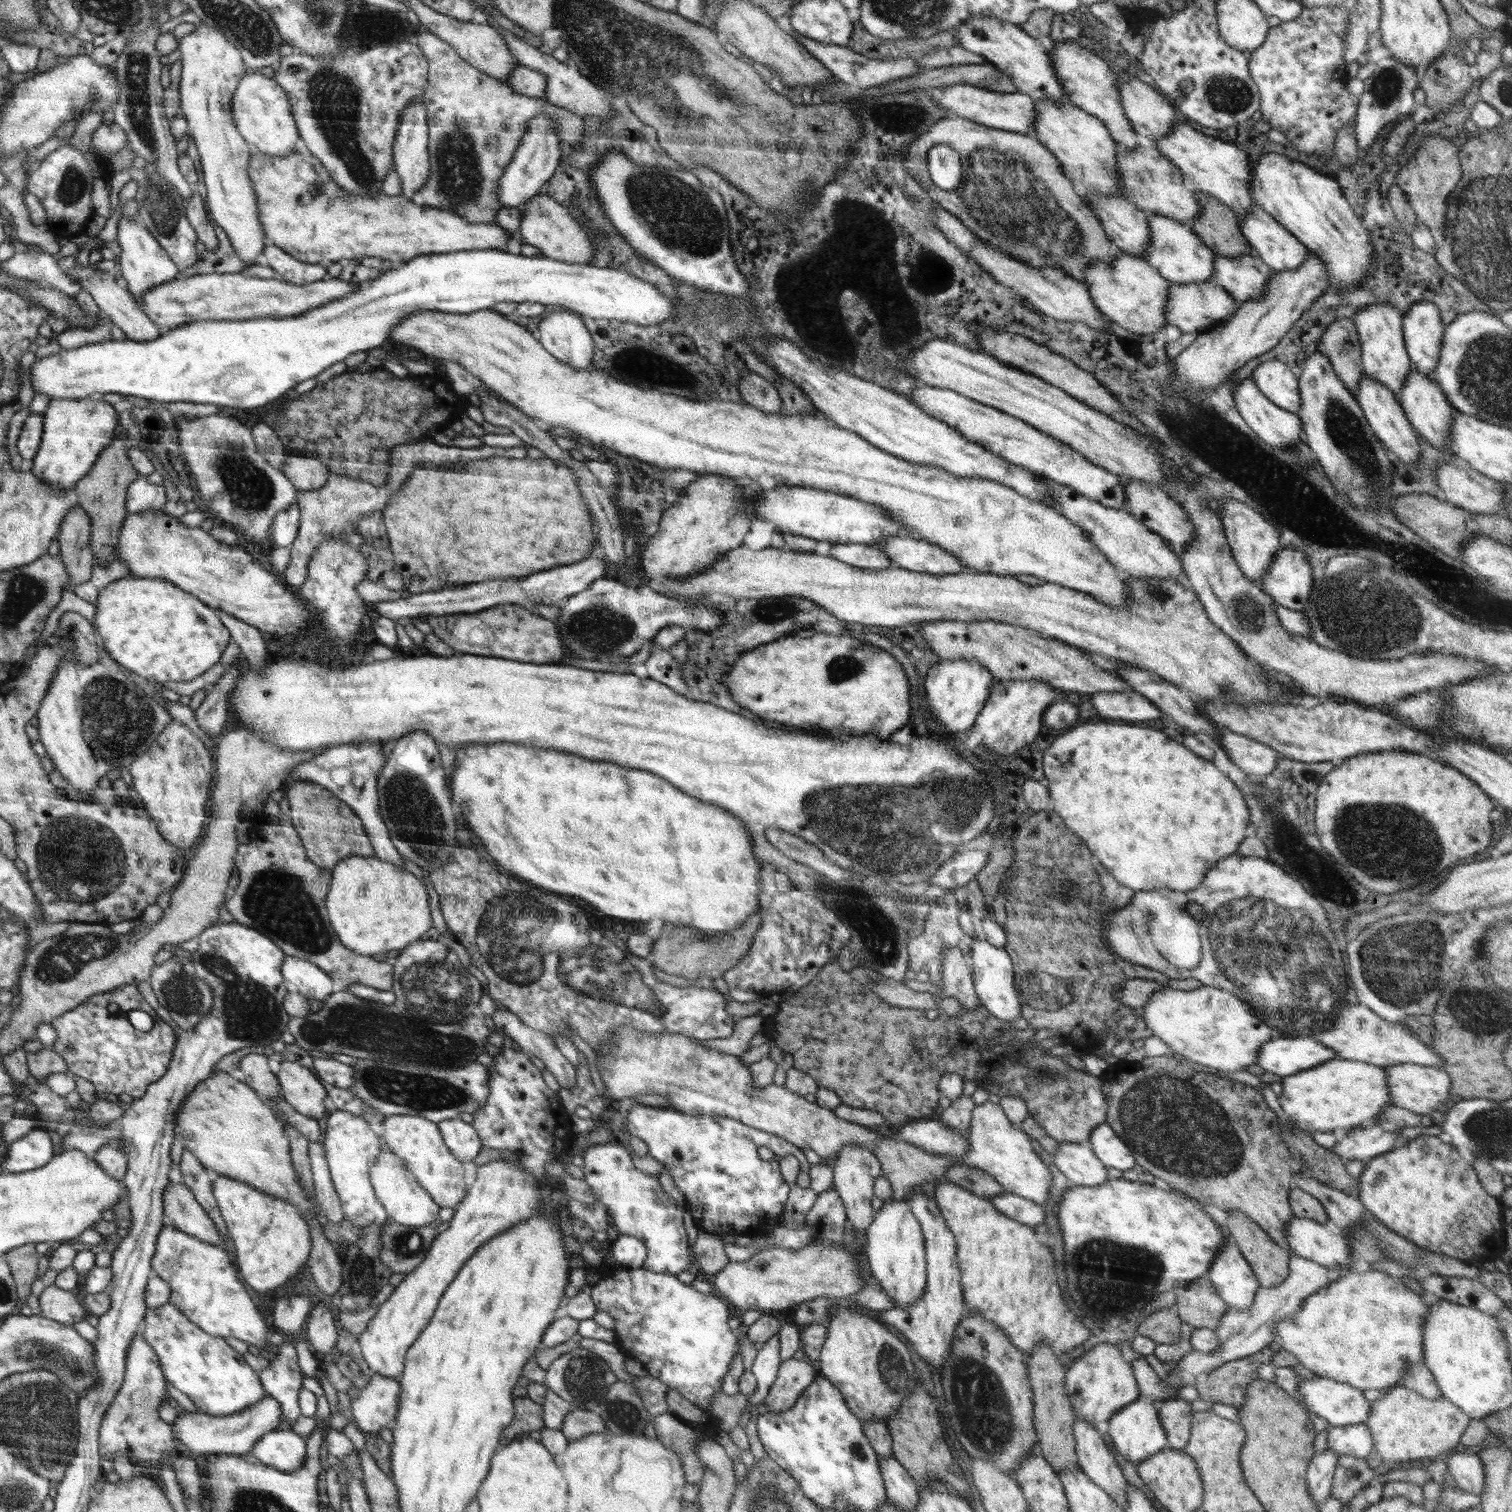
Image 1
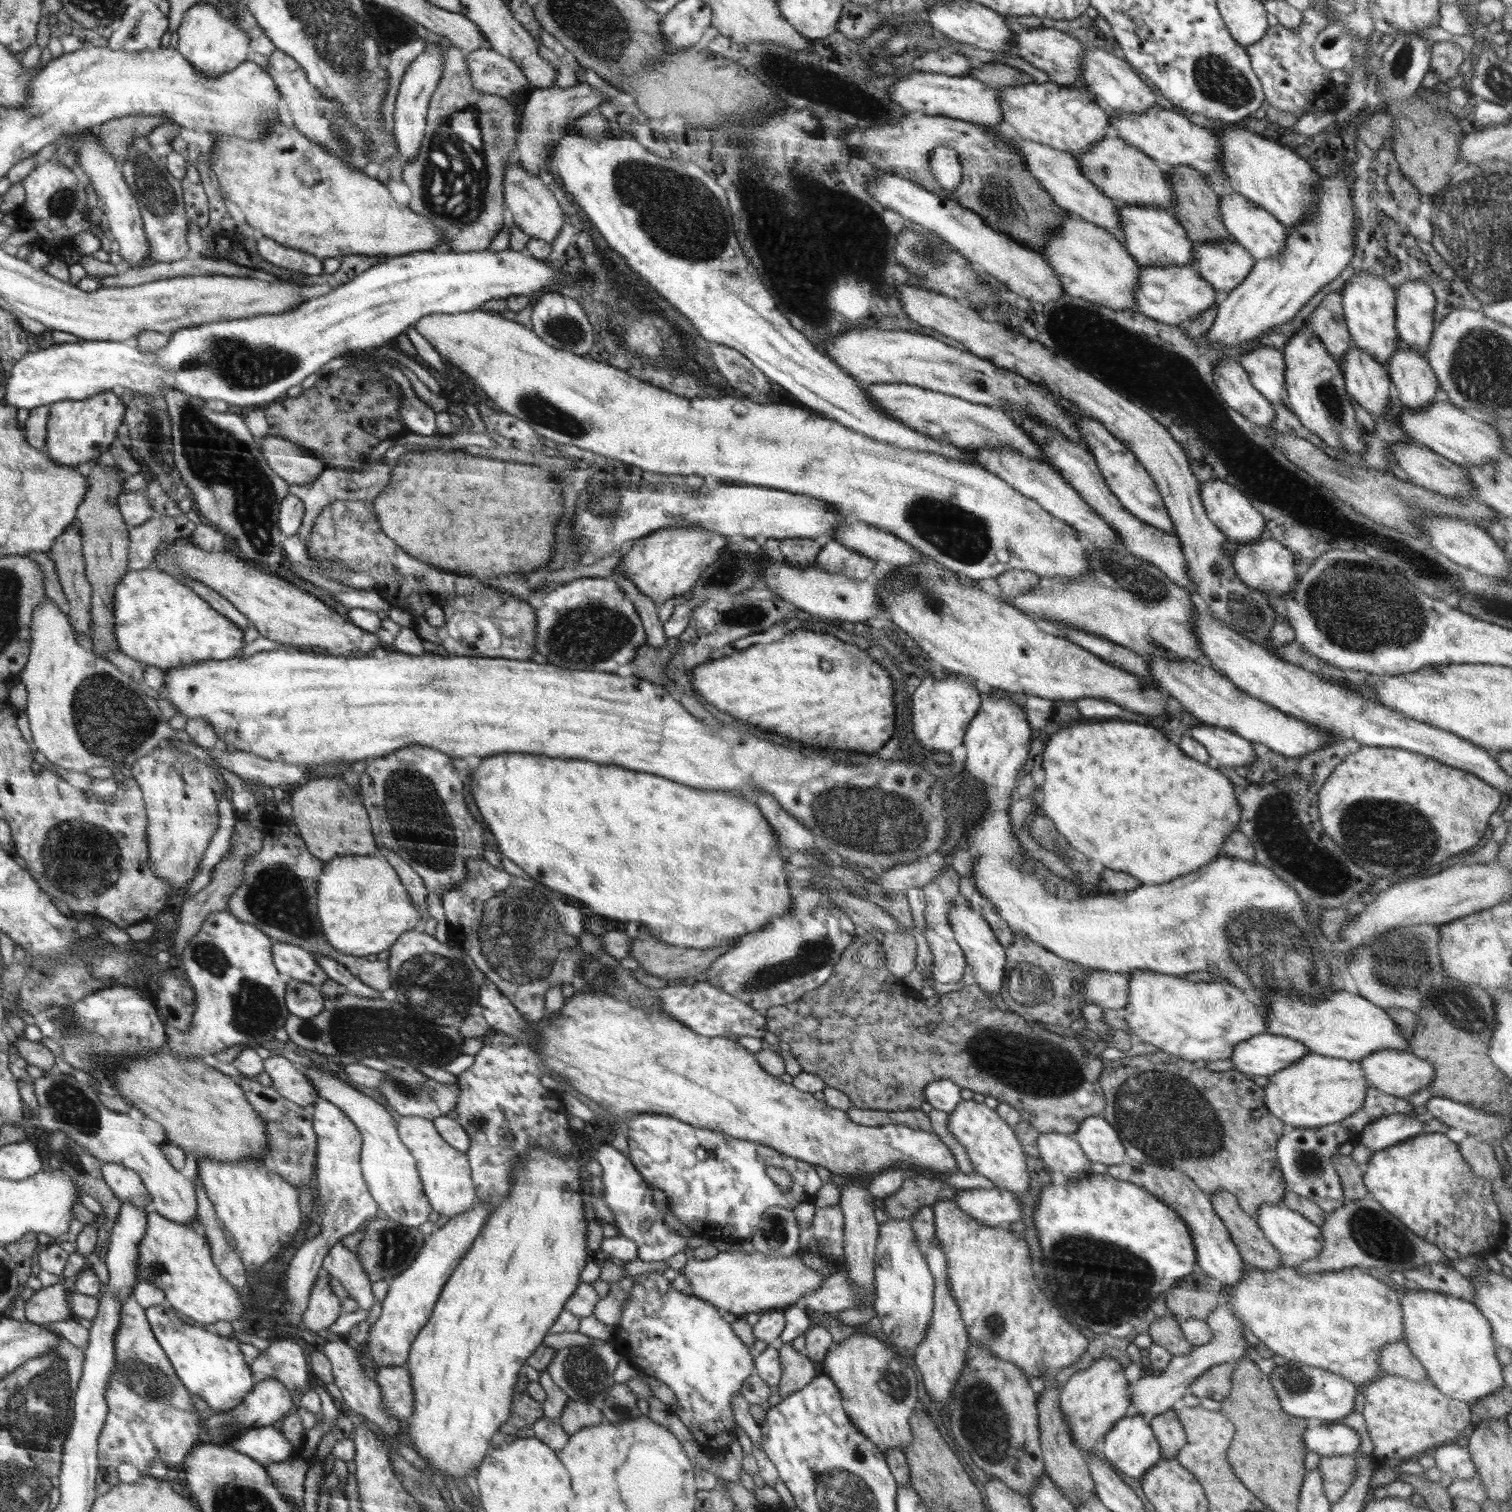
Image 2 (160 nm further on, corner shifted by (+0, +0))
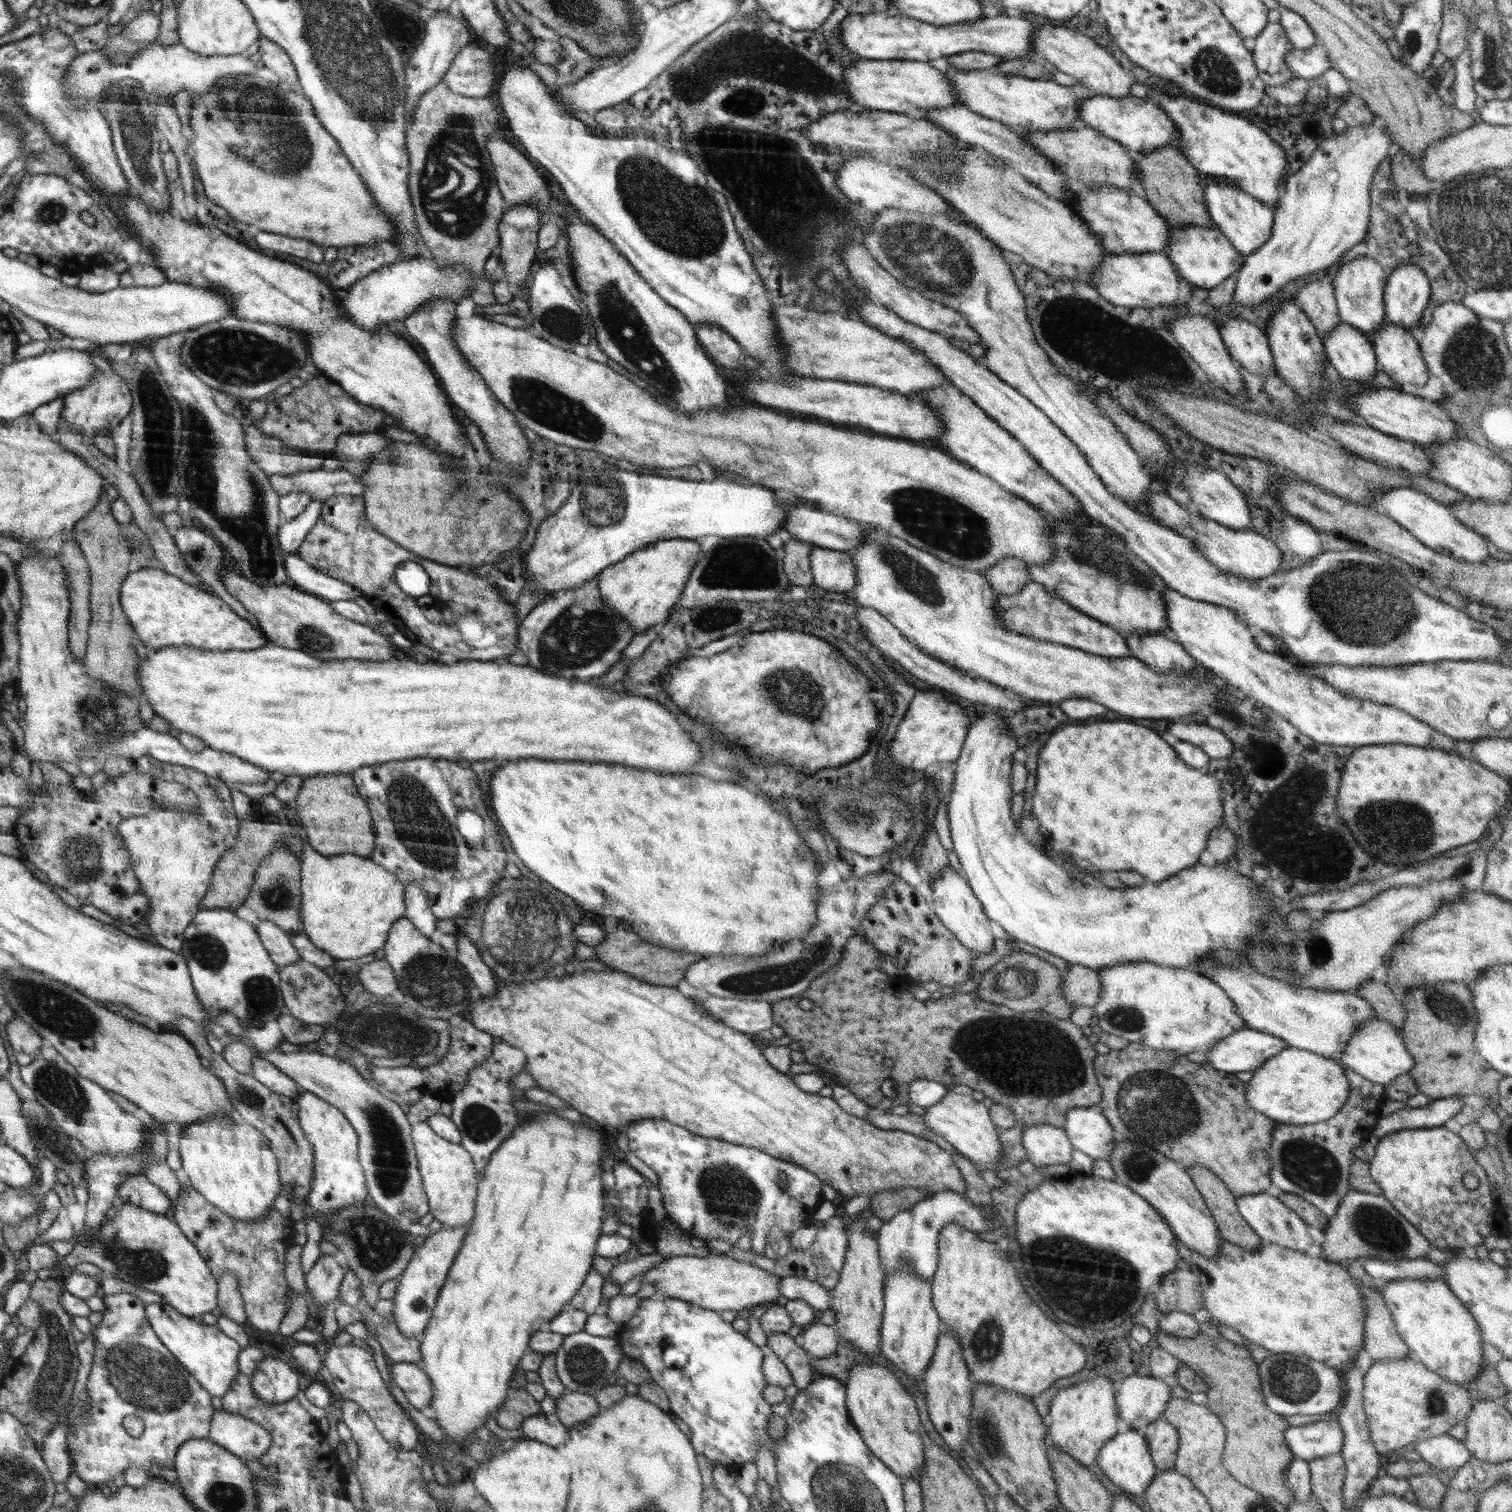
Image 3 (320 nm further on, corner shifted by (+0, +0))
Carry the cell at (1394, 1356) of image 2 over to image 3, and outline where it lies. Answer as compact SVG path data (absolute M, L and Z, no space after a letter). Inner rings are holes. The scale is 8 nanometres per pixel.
M1364 1284L1360 1285L1359 1289L1365 1296L1367 1304L1363 1324L1363 1348L1358 1359L1365 1372L1375 1360L1399 1359L1412 1355L1411 1350L1398 1334L1391 1312L1386 1308L1378 1289Z

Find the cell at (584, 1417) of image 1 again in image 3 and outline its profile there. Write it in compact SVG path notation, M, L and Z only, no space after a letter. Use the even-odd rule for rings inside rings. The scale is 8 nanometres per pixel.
M568 1391L555 1400L554 1413L568 1428L585 1420L592 1419L602 1411L594 1395Z

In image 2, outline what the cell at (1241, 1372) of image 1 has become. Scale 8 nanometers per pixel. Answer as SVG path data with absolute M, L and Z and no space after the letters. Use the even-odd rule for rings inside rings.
M1230 1361L1210 1367L1197 1376L1186 1389L1185 1394L1194 1394L1200 1399L1212 1398L1222 1401L1231 1389L1231 1376L1237 1361Z

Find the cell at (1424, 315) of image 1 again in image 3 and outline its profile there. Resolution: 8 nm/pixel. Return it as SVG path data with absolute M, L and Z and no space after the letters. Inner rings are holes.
M1399 264L1388 273L1383 294L1387 321L1418 334L1416 328L1430 304L1429 278L1415 264Z

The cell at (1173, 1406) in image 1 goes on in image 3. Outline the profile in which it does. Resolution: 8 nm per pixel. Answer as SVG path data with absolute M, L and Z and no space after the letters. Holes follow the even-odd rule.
M1160 1418L1151 1422L1143 1435L1158 1472L1173 1469L1179 1445L1179 1434L1176 1428Z

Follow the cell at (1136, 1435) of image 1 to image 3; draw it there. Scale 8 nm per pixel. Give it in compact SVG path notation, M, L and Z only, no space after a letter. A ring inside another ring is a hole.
M1133 1428L1126 1433L1114 1435L1098 1453L1098 1460L1100 1460L1098 1464L1104 1476L1120 1492L1128 1492L1128 1494L1135 1494L1136 1496L1145 1494L1148 1485L1158 1473L1156 1465L1150 1456L1145 1436Z

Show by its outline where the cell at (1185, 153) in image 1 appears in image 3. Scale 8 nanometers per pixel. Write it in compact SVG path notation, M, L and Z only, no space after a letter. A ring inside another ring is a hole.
M1093 94L1079 104L1077 113L1083 126L1093 128L1100 134L1124 146L1129 146L1141 155L1165 146L1179 148L1179 130L1151 97L1143 99L1128 95L1124 98L1114 98Z

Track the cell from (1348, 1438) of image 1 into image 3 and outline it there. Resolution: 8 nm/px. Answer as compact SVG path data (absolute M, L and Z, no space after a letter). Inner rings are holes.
M1337 1420L1290 1426L1284 1434L1286 1444L1295 1458L1307 1461L1339 1453L1345 1441L1344 1431Z

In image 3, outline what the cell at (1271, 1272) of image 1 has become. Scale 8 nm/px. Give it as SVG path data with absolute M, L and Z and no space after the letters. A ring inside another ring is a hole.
M1200 1164L1190 1166L1186 1172L1196 1184L1198 1193L1204 1198L1204 1203L1213 1215L1223 1240L1230 1241L1249 1251L1255 1251L1264 1244L1262 1238L1240 1216L1237 1211L1238 1207L1234 1203L1236 1196L1230 1193L1221 1178Z

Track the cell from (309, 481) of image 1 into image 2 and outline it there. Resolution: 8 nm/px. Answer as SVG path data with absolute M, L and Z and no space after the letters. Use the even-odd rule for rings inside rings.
M266 435L261 445L269 467L289 483L311 483L326 468L319 458L303 454L298 445L285 438Z

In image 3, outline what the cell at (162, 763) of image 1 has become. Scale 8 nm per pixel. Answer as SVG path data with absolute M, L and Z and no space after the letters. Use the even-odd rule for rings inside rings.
M150 756L134 759L134 762L138 772L148 773L148 776L158 778L162 782L181 783L197 796L199 808L195 814L185 816L182 810L159 804L148 815L130 817L120 824L120 833L124 837L125 847L131 854L133 871L141 883L141 890L149 897L148 928L159 945L178 953L183 945L186 928L189 928L197 912L201 910L202 900L210 891L211 879L219 860L237 842L238 817L236 810L232 810L233 802L230 802L232 790L228 790L224 782L212 782L212 778L206 773L182 765L162 762Z

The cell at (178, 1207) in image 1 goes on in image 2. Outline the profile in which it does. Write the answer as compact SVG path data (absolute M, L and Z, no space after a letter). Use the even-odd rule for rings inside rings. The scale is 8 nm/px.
M56 1064L44 1070L45 1073L33 1079L33 1087L39 1106L50 1108L54 1120L66 1136L84 1147L88 1156L102 1163L116 1163L134 1170L145 1184L146 1191L152 1198L148 1209L170 1220L189 1226L198 1214L197 1196L193 1180L174 1169L160 1146L154 1144L142 1130L138 1120L127 1113L107 1109L100 1099L100 1093L90 1083L88 1073L72 1067L72 1074L64 1074Z

